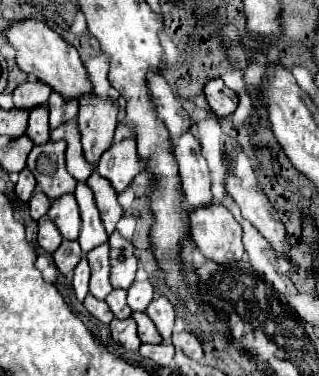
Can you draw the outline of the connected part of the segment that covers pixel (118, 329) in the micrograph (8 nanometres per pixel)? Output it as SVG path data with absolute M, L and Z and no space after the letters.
M115 318L111 324L111 338L121 344L125 350L131 350L131 352L137 352L139 346L141 346L141 340L137 336L137 324L133 318L127 318L127 320L119 320Z

